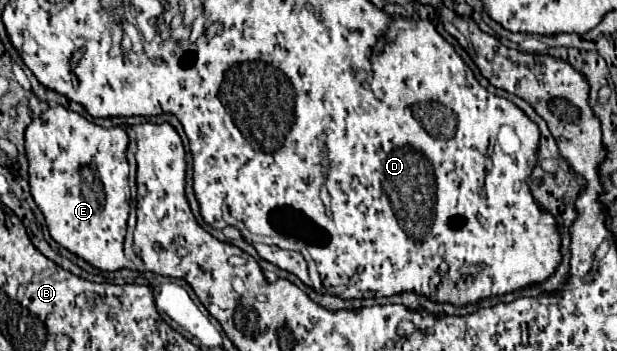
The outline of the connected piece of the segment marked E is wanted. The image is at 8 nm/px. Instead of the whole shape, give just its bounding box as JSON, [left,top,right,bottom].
[26,106,132,272]

